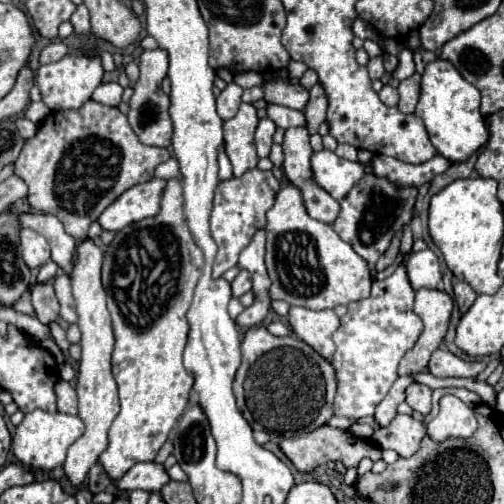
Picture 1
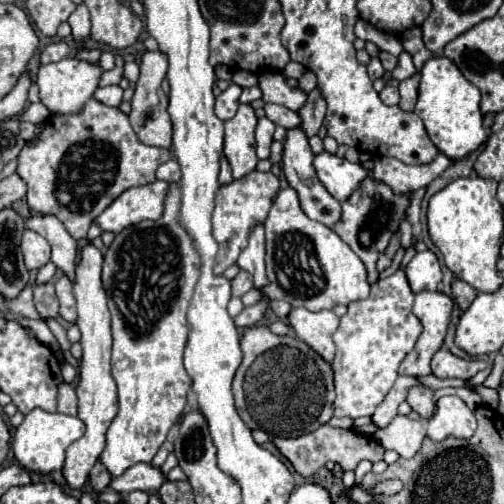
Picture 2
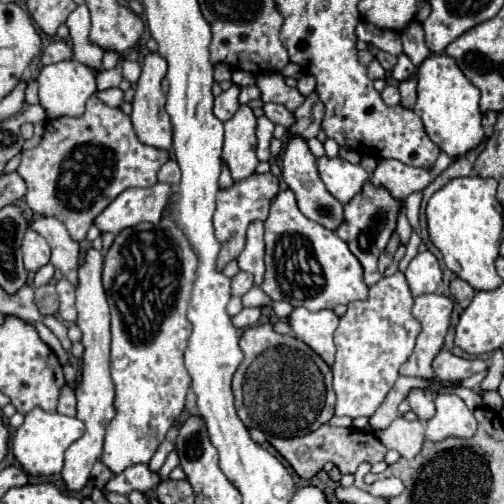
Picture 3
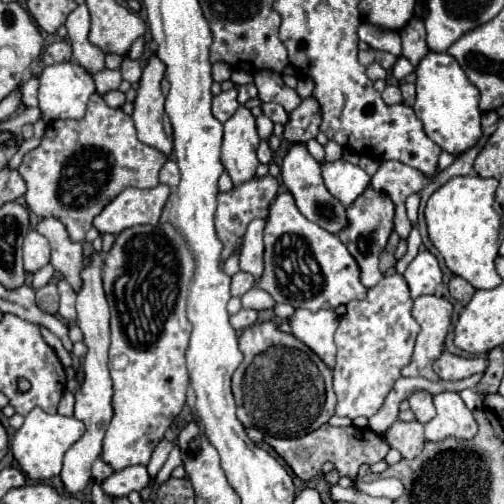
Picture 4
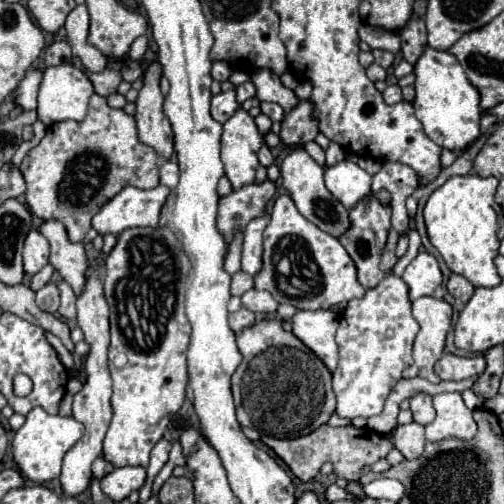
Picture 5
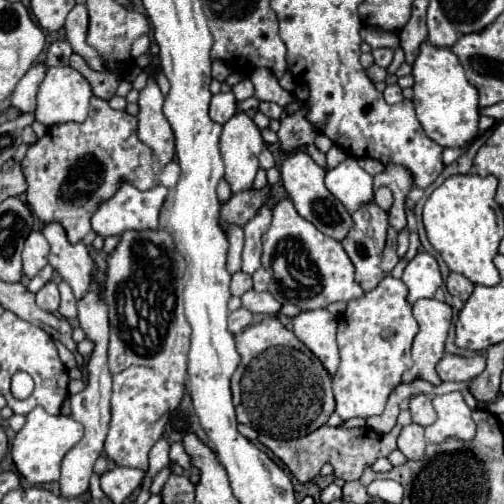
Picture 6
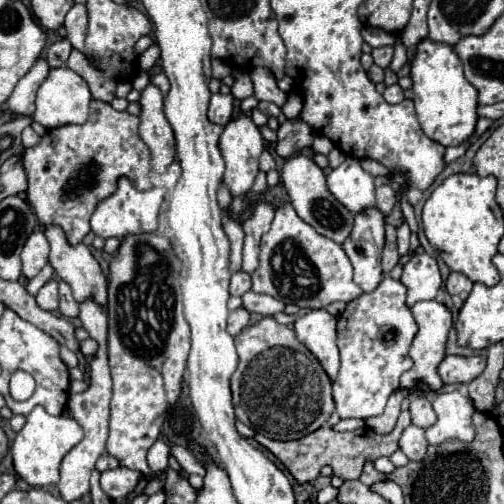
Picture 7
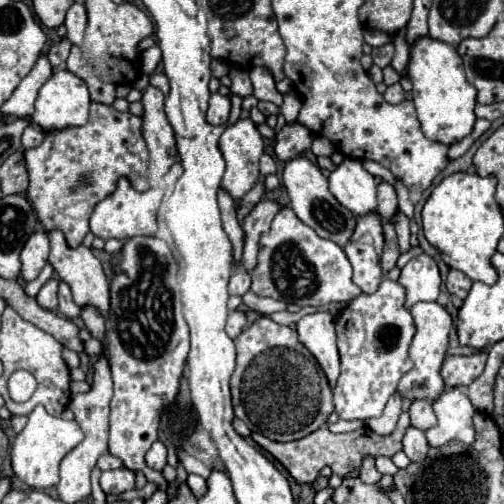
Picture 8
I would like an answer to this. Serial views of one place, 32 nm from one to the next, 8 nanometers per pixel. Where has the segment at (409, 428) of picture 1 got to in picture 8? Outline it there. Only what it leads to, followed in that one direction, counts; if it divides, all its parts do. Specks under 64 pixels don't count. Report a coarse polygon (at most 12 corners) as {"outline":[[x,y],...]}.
{"outline":[[410,426],[402,450],[412,462],[424,460],[428,440],[424,430]]}

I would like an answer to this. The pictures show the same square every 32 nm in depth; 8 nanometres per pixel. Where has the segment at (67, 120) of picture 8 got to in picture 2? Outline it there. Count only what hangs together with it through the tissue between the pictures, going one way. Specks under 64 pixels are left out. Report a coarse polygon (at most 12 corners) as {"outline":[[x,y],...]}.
{"outline":[[76,56],[40,66],[40,100],[52,114],[78,112],[102,68]]}

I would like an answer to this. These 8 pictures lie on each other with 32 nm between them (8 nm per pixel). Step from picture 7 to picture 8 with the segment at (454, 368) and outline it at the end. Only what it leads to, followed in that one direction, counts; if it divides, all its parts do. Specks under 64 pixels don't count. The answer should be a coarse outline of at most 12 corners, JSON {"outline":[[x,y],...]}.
{"outline":[[486,352],[448,356],[440,368],[446,386],[468,386],[486,364]]}

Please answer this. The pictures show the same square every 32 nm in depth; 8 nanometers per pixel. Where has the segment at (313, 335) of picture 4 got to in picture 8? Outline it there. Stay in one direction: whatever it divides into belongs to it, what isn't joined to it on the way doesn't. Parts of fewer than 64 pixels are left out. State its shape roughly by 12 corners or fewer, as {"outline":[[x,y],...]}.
{"outline":[[320,310],[298,320],[300,342],[334,386],[340,356],[332,314]]}

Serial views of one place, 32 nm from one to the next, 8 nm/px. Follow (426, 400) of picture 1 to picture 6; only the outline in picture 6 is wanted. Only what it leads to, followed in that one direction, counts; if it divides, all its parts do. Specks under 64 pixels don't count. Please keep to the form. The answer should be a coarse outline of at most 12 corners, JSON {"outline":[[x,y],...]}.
{"outline":[[410,398],[412,420],[428,426],[436,420],[432,398]]}

